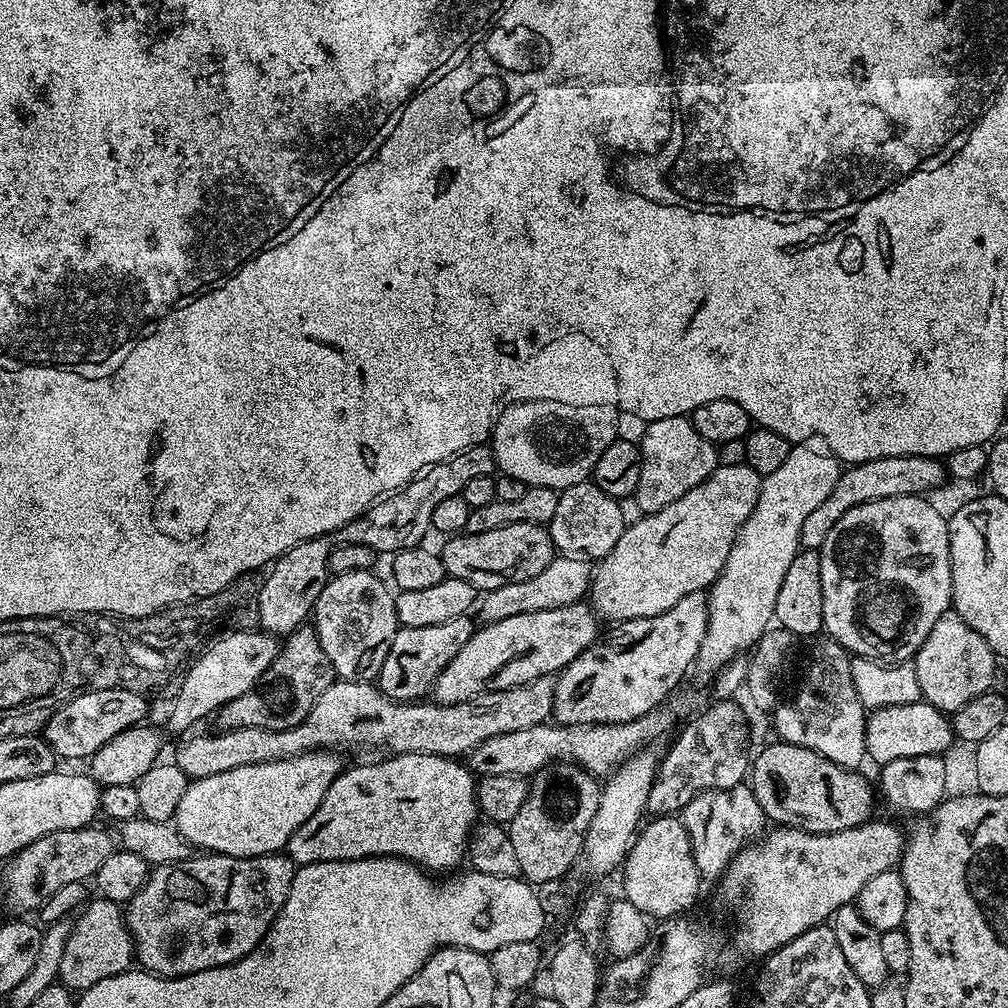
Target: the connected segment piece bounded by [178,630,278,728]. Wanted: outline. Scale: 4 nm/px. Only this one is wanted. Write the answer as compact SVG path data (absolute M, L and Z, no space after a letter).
M232 632L215 639L185 673L178 691L181 726L188 728L216 708L225 707L237 701L242 693L251 691L258 678L271 669L277 655L277 639L264 632Z

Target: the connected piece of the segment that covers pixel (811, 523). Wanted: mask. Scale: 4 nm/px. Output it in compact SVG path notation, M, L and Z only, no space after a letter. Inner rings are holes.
M883 456L877 460L845 467L838 482L834 482L834 490L830 490L829 496L807 516L802 525L801 549L821 548L826 542L826 534L834 530L834 522L838 522L838 518L842 518L842 514L846 514L846 510L854 506L891 496L923 496L931 487L942 487L945 483L945 465L935 456ZM816 524L820 529L812 540L812 531Z

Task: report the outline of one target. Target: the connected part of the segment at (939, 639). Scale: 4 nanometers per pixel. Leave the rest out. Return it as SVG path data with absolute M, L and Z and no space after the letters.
M949 610L926 634L926 642L916 651L914 663L921 697L941 712L951 714L993 687L998 657L955 610Z

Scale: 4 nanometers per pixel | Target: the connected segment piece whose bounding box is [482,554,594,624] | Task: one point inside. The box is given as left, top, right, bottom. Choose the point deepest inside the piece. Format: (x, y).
(568, 578)

